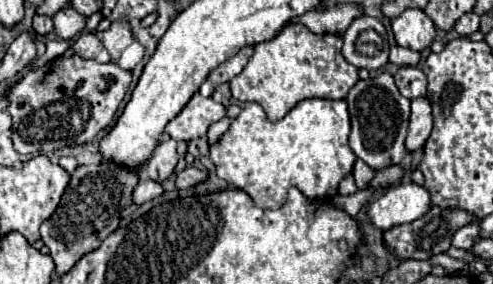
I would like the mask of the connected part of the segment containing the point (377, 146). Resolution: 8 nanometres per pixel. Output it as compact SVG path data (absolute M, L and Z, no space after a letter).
M379 73L371 79L365 81L357 81L355 87L349 91L347 95L347 103L349 103L349 113L351 113L351 137L349 137L349 145L353 149L353 153L365 161L375 173L375 179L371 181L369 189L357 191L355 195L349 197L341 197L335 195L331 199L331 205L345 211L347 215L357 215L357 211L369 201L369 197L373 195L375 189L379 187L387 187L393 185L401 179L403 169L399 167L401 159L405 157L405 135L407 135L407 123L409 123L409 99L405 99L399 91L397 85L393 81L393 77L389 73Z

